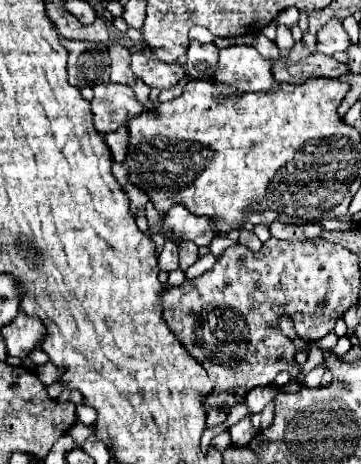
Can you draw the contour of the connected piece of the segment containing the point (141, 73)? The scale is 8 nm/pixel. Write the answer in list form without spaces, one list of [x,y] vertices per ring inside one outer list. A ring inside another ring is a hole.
[[[135,52],[131,56],[131,70],[149,86],[157,90],[171,90],[185,78],[186,72],[181,64],[165,64],[151,54]]]

